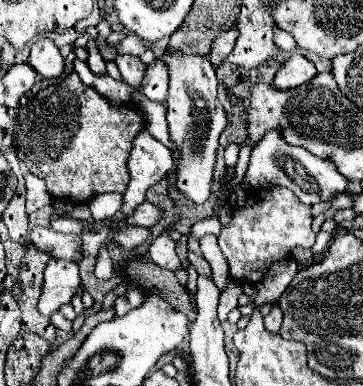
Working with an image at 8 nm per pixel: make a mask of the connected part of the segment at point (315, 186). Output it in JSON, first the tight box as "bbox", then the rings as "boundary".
{"bbox":[241,128,347,204],"boundary":[[[281,128],[269,130],[255,146],[251,152],[251,160],[245,172],[245,178],[241,182],[245,190],[257,190],[257,188],[269,188],[269,186],[285,186],[299,200],[305,204],[317,204],[321,200],[329,200],[329,196],[347,190],[347,180],[341,176],[337,166],[329,158],[319,158],[311,152],[307,152],[301,146],[291,146],[285,142]]]}

